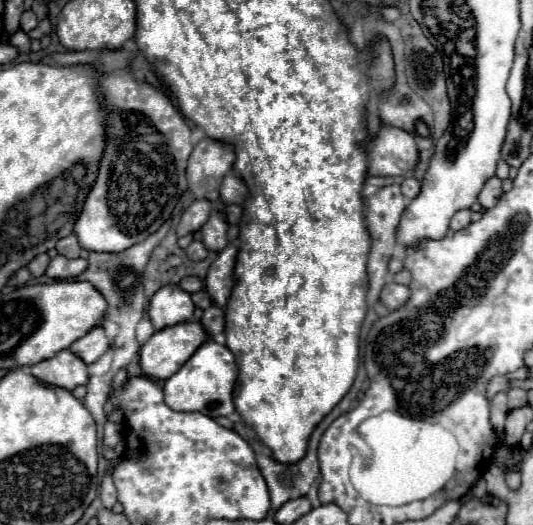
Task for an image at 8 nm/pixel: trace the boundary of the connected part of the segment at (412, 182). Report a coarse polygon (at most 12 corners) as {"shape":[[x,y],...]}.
{"shape":[[407,177],[401,191],[407,199],[419,195],[419,181]]}

